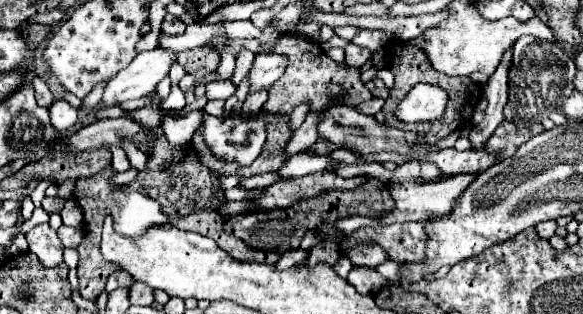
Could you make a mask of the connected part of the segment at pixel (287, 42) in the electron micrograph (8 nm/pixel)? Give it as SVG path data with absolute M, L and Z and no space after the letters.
M280 34L276 44L272 46L272 52L274 54L284 54L288 58L288 66L286 66L286 72L282 74L282 78L270 88L268 100L262 106L264 112L290 114L298 104L304 104L304 102L310 102L310 106L314 110L322 110L334 100L330 96L330 86L332 84L338 84L342 88L342 94L338 98L338 102L342 102L342 104L358 106L358 104L372 98L372 92L360 80L360 72L356 68L346 68L346 66L334 62L326 52L322 52L320 42L302 38L298 34Z

